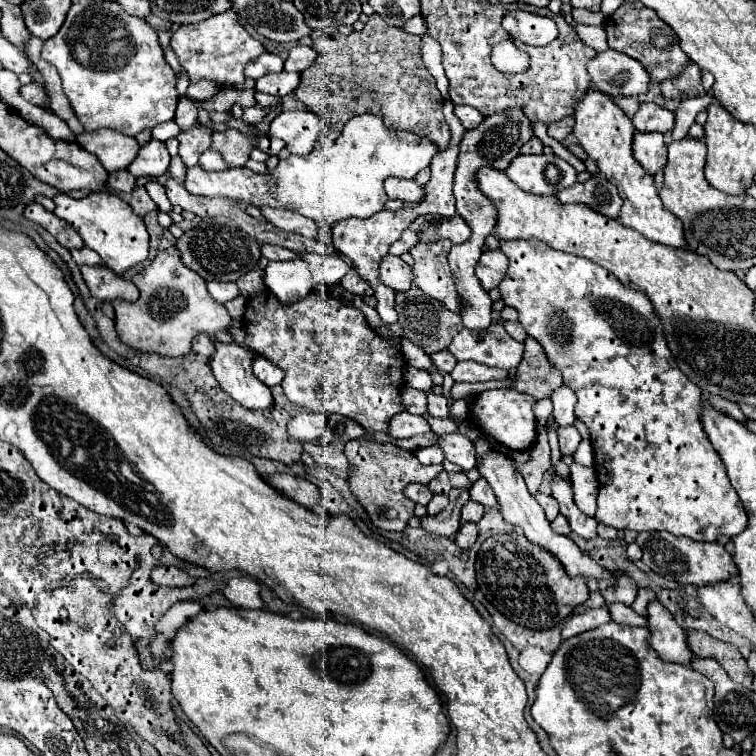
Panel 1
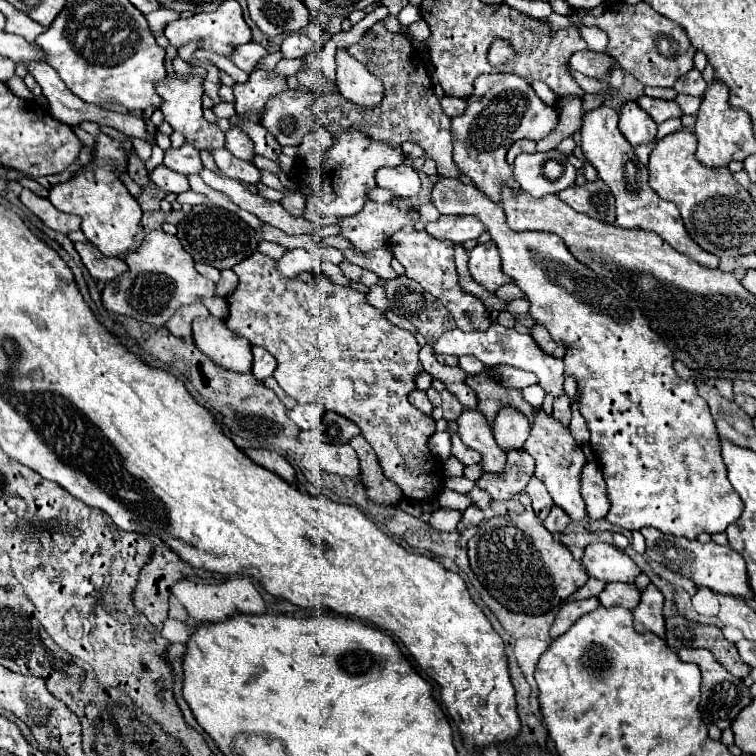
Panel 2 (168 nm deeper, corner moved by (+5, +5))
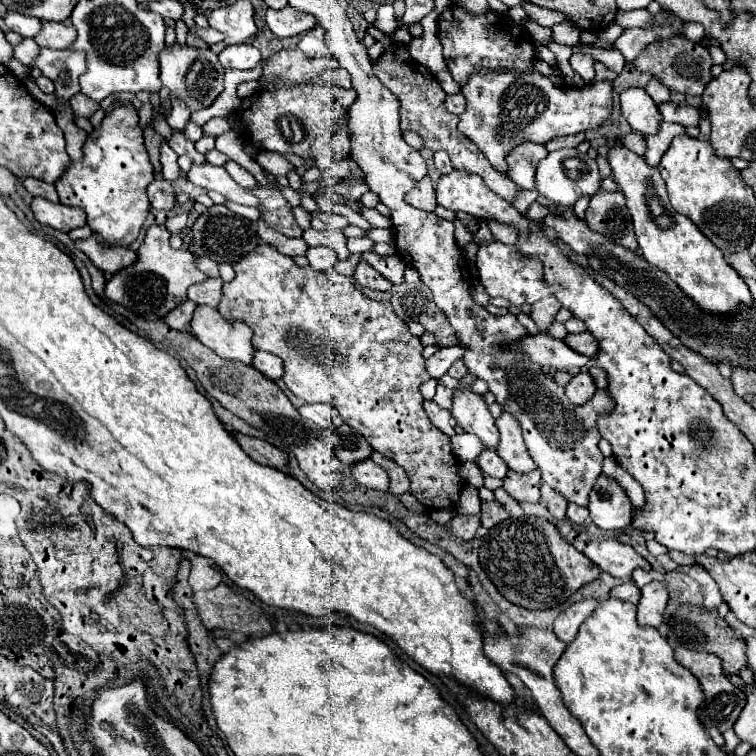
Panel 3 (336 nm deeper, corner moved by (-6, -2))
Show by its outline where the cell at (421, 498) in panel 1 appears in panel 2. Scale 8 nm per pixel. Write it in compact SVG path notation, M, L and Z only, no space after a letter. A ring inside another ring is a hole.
M254 253L238 263L234 273L238 275L238 287L228 297L230 315L226 319L226 327L248 339L250 345L264 347L274 355L278 361L274 377L278 385L298 403L322 399L328 411L336 411L354 421L362 429L364 439L376 451L384 475L396 483L408 499L434 499L434 495L443 489L444 477L440 461L428 451L428 439L434 433L434 419L408 403L408 393L416 387L414 377L418 371L422 371L418 361L420 345L416 343L414 335L386 321L376 307L366 303L362 293L336 285L326 275L302 273L296 279L284 279L276 271L274 259L262 253Z

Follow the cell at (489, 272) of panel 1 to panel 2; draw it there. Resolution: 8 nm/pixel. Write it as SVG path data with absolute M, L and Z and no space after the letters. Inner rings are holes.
M494 241L476 245L468 253L468 269L470 269L470 275L474 277L474 281L484 285L488 291L498 289L504 283L510 283L510 277L506 277L502 273L500 255L498 255Z

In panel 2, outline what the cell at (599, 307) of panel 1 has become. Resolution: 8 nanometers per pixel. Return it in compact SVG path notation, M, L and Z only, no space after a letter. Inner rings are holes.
M442 179L434 185L432 189L432 203L436 205L436 209L442 215L476 215L484 225L486 231L490 233L492 241L498 245L500 257L502 257L502 271L512 279L512 283L516 287L522 289L526 301L530 301L530 317L534 319L536 325L542 325L548 329L548 333L552 335L552 339L558 341L558 345L564 345L568 349L568 353L564 355L564 375L574 377L576 381L576 389L578 389L578 409L582 413L582 417L586 419L586 425L590 429L590 447L594 451L594 457L602 469L604 481L606 481L606 493L610 499L610 511L606 515L606 521L610 521L616 527L622 527L626 531L634 531L634 529L642 529L642 527L656 527L662 533L670 533L676 537L686 537L686 539L696 539L700 533L720 533L726 531L726 527L734 521L738 521L738 517L742 515L742 499L740 495L734 491L734 487L730 485L728 477L726 477L726 467L722 463L722 455L720 455L720 441L718 441L718 433L714 427L714 419L710 415L708 403L698 395L698 389L694 383L682 383L678 381L678 375L674 371L674 357L672 351L664 345L664 341L650 329L648 321L644 319L644 315L640 313L636 301L632 301L632 297L628 297L628 293L612 279L602 277L598 273L594 273L592 269L588 269L586 265L582 265L580 261L576 261L572 257L572 253L568 251L568 247L564 245L564 241L560 241L560 237L552 235L552 233L542 233L542 231L524 231L524 233L516 233L512 229L508 229L506 225L506 217L500 205L492 203L486 195L482 195L478 189L472 189L472 185L466 185L458 179Z

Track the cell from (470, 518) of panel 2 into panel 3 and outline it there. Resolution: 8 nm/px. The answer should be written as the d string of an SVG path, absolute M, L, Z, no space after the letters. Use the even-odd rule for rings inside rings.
M491 500L491 502L481 502L481 524L485 528L493 528L495 524L507 520L509 514L507 510L497 502L497 500Z

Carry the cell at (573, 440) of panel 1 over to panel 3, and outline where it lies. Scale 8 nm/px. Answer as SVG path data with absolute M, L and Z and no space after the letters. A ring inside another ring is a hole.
M583 370L575 378L571 378L571 382L567 384L567 398L571 400L571 404L583 404L595 394L595 390L597 390L597 386L595 386L591 374L587 370Z

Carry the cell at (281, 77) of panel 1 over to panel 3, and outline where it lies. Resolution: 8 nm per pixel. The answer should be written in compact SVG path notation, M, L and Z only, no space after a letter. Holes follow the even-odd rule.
M342 68L323 72L323 74L321 74L321 80L323 80L323 82L327 82L327 84L335 84L345 89L352 88L350 75Z

